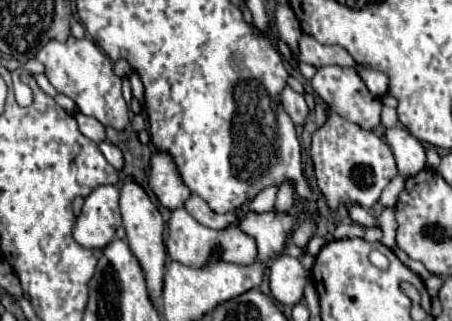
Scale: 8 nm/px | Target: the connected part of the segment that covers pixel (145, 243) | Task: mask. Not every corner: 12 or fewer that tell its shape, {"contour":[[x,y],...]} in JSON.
{"contour":[[134,177],[120,189],[122,225],[158,305],[164,219]]}

